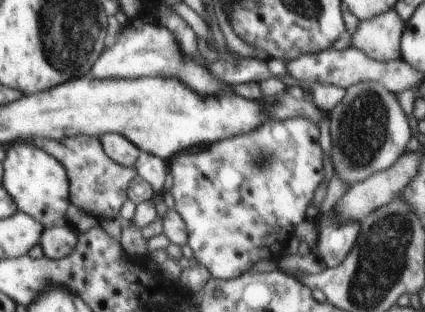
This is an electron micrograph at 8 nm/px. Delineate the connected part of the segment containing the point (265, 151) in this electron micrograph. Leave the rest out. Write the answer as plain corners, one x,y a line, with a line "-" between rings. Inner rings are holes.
307,117
290,118
287,120
275,120
268,118
263,124
248,133
241,133
237,136
230,136
211,143
208,147
194,149
194,151
181,152
176,161
172,161
172,183
174,184
170,192
174,197
175,210
184,220
188,232
188,245
193,251
197,263
208,269
212,276
220,279
232,279
246,273
250,268
261,259
277,261
284,257
288,251
289,241
294,237
294,229
306,219
306,209
310,207
314,193
318,185
324,181
324,156
320,146
319,127

